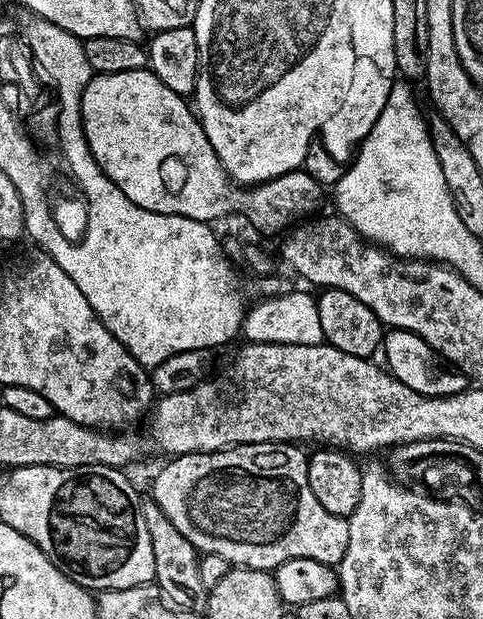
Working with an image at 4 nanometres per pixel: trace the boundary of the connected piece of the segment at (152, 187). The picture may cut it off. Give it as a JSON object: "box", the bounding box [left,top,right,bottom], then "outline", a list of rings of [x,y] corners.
{"box":[81,67,323,234],"outline":[[[148,67],[127,70],[123,74],[94,75],[87,90],[83,90],[81,121],[89,152],[103,174],[115,182],[115,186],[119,186],[119,190],[123,190],[123,194],[135,202],[135,206],[143,206],[143,210],[206,222],[214,222],[220,216],[229,216],[232,212],[242,212],[255,231],[260,234],[278,234],[312,217],[321,204],[323,186],[304,170],[288,172],[266,184],[246,188],[234,184],[223,170],[211,142],[207,142],[207,134],[190,101],[175,94],[175,90],[163,86],[163,82],[159,82],[159,78],[155,78]]]}

